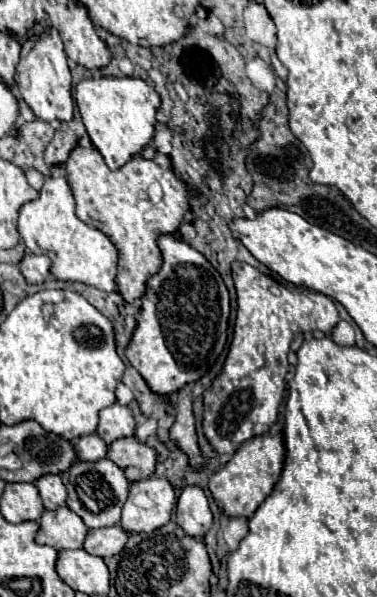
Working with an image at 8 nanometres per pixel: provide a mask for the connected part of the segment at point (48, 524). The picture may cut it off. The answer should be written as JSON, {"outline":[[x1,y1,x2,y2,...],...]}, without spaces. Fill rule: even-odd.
{"outline":[[66,506,58,510,46,510,38,520,38,526,36,544,46,544,56,550,82,548,84,536,88,532,82,518]]}

